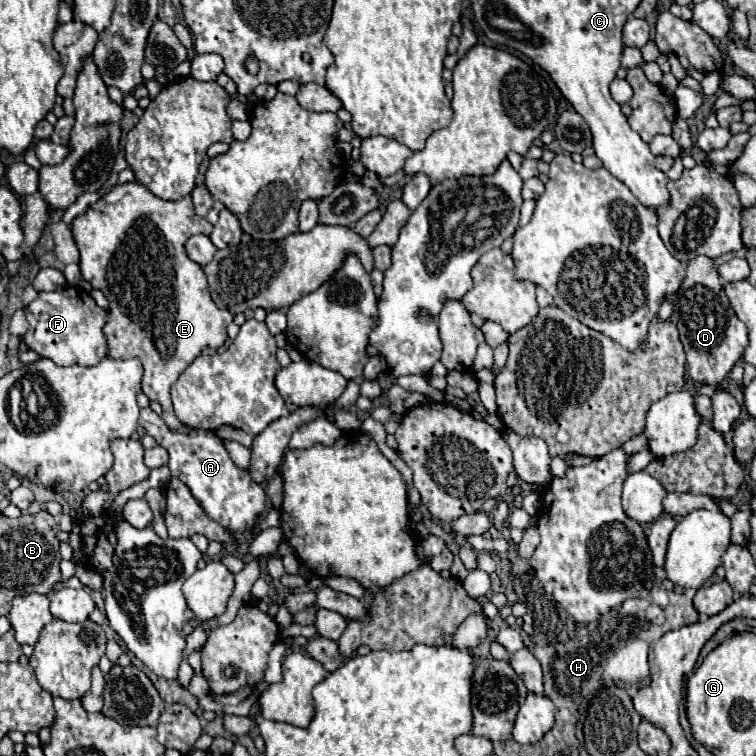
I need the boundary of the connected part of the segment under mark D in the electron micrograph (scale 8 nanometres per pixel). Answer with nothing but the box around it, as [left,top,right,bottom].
[671,256,749,384]

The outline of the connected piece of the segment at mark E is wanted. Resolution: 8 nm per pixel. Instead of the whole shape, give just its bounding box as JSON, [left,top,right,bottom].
[73,182,233,432]

